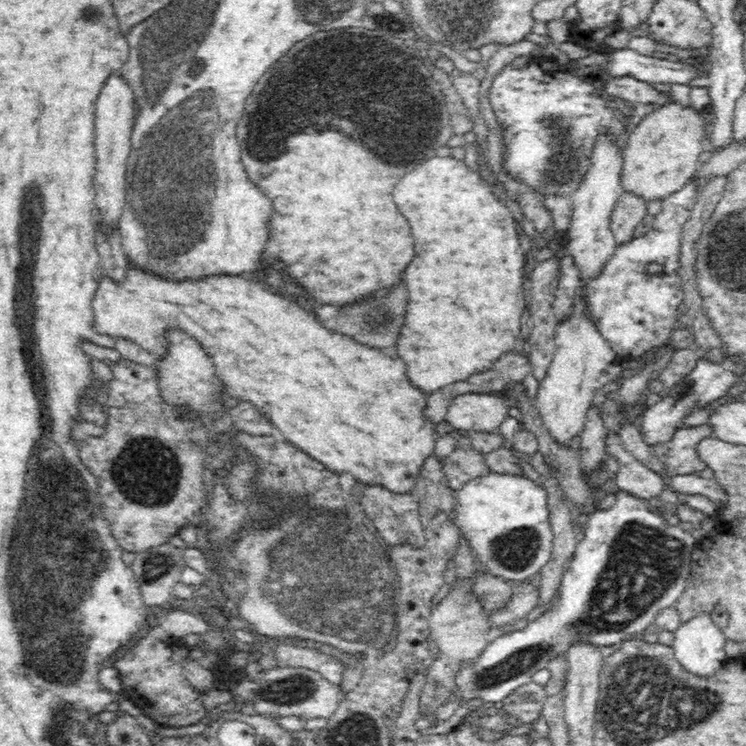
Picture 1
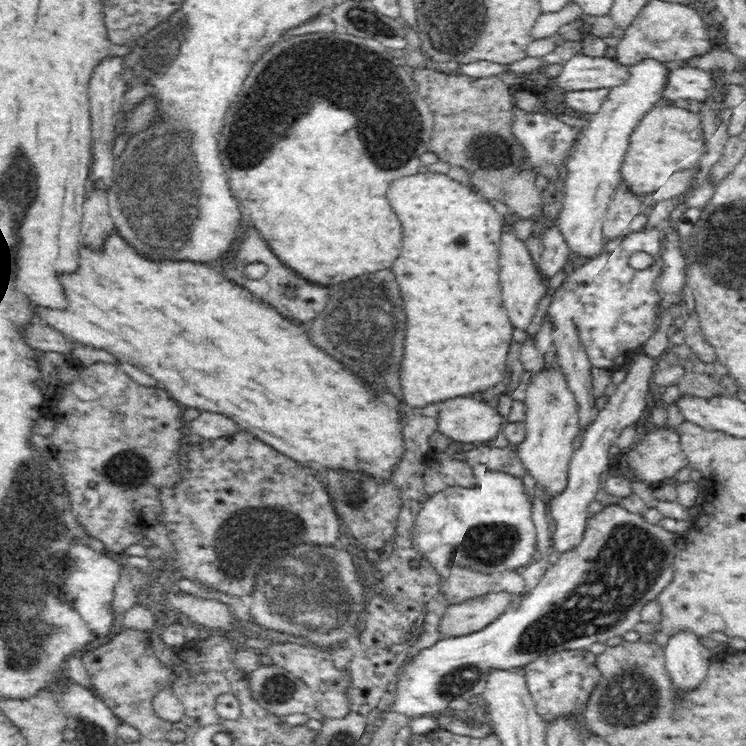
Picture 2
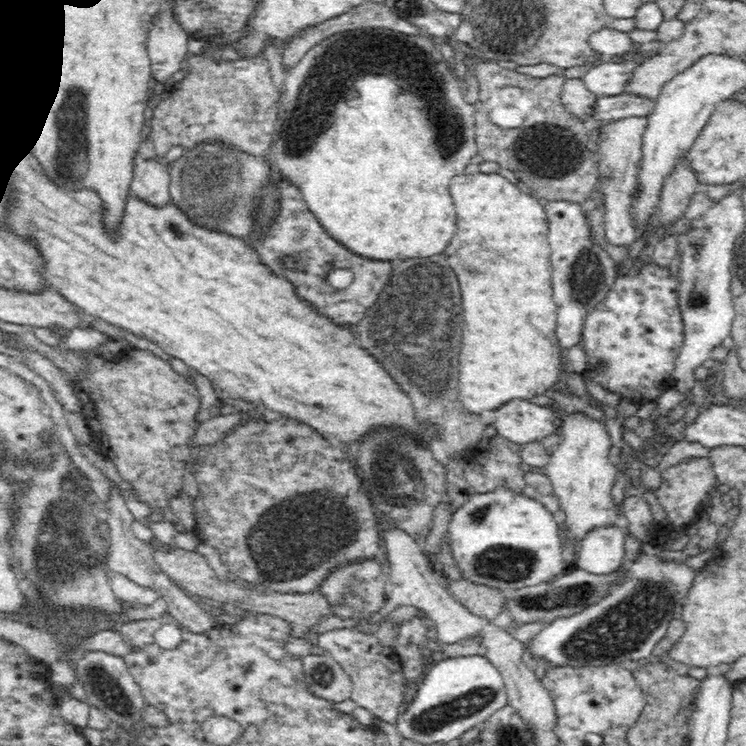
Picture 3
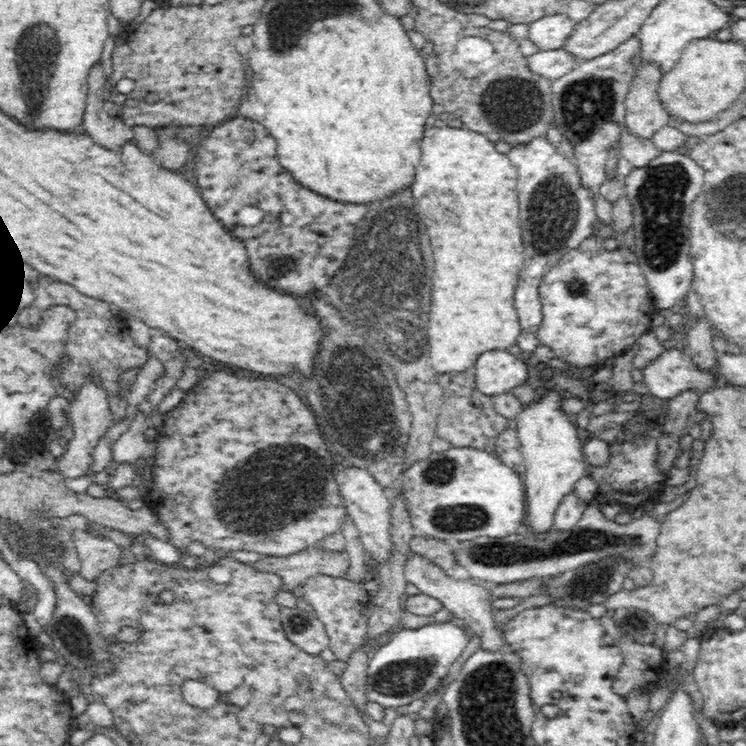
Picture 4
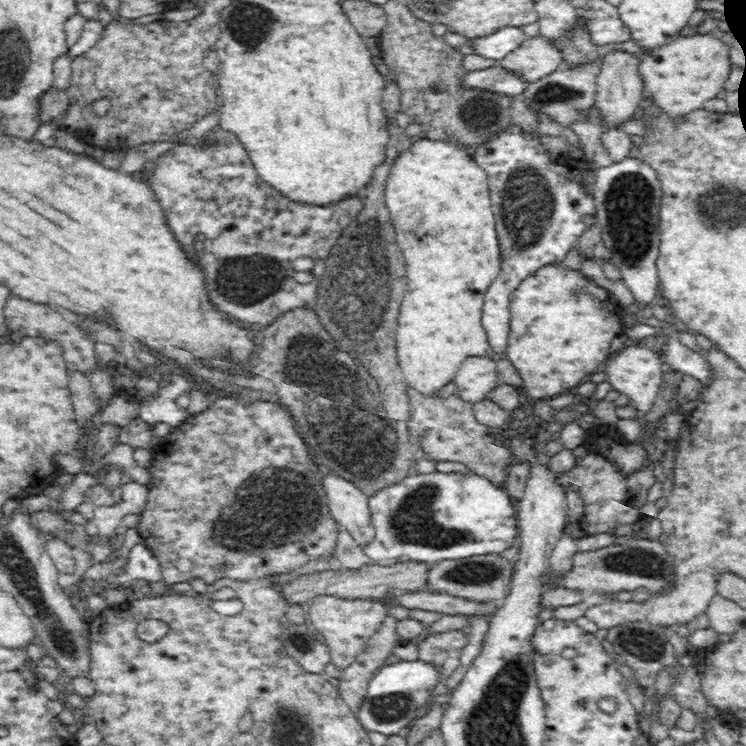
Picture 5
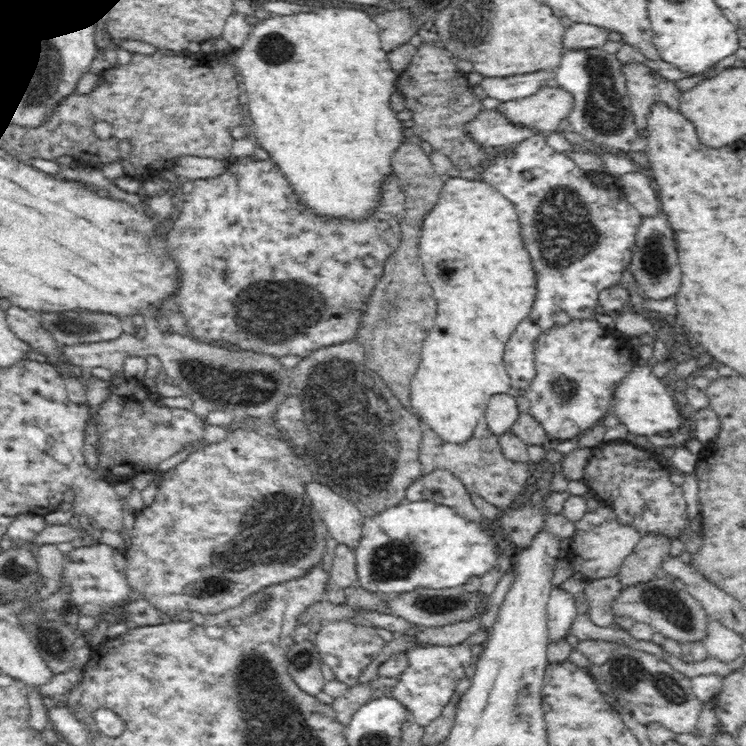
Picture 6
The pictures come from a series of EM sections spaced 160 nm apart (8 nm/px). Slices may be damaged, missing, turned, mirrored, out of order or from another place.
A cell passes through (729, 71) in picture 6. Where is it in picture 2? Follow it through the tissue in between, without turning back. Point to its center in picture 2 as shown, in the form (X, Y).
(663, 150)

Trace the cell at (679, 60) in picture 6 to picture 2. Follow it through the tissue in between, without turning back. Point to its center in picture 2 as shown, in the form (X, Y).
(593, 175)

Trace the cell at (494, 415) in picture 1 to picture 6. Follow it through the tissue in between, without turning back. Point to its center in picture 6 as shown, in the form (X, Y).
(502, 412)

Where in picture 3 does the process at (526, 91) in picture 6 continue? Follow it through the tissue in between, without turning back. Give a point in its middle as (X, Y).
(612, 78)

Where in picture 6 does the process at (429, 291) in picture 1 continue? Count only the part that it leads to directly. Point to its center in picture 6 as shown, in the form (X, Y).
(484, 283)

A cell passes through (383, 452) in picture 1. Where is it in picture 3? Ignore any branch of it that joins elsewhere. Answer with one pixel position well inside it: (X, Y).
(207, 298)

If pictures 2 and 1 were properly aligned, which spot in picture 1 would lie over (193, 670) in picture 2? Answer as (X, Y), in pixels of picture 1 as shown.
(216, 668)

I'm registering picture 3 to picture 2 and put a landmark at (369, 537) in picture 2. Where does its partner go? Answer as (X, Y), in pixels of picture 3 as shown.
(411, 531)

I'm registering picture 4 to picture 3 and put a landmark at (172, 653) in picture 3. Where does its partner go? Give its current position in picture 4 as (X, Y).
(142, 611)

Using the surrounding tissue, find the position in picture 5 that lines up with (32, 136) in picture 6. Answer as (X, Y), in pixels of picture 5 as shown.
(5, 108)

